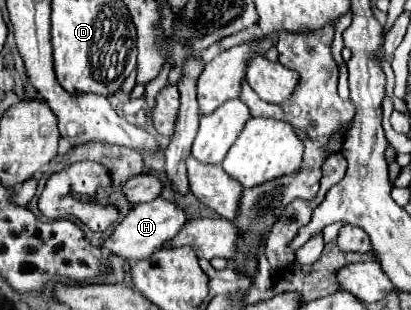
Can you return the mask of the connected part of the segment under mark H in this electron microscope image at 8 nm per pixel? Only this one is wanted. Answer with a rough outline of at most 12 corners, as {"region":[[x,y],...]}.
{"region":[[157,197],[135,205],[101,249],[147,259],[185,225],[185,211]]}

